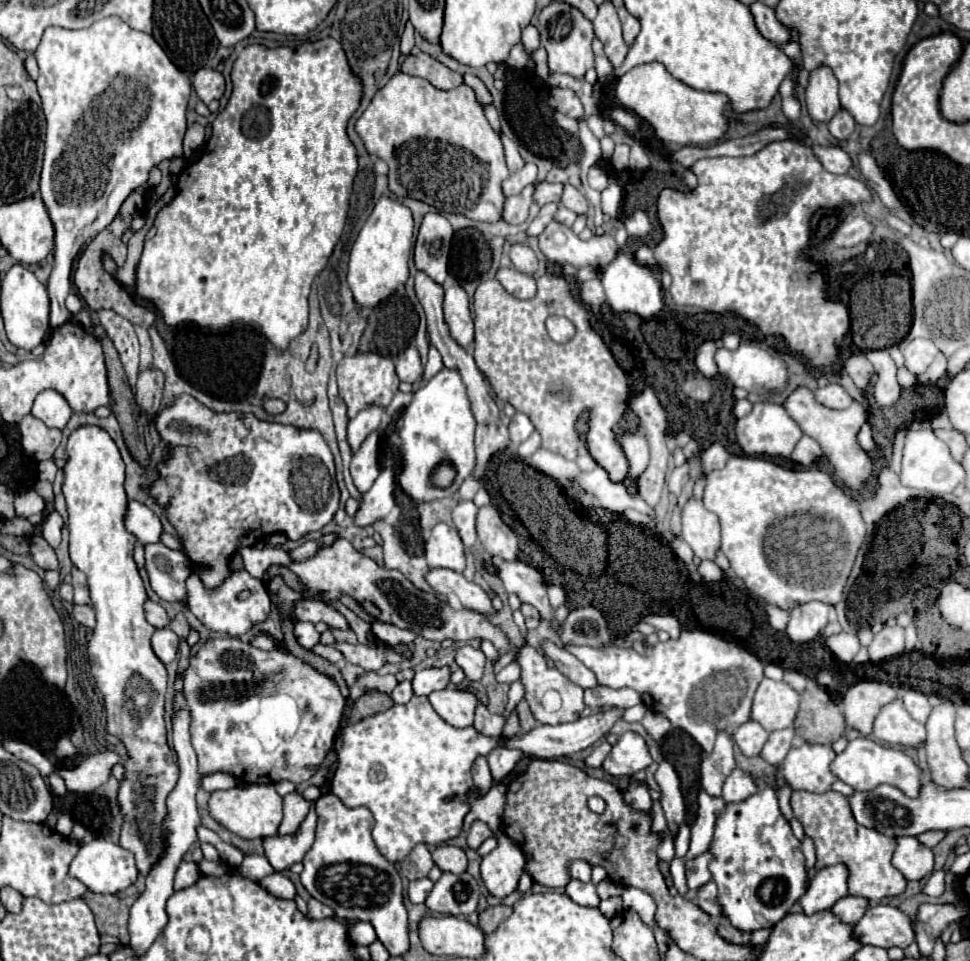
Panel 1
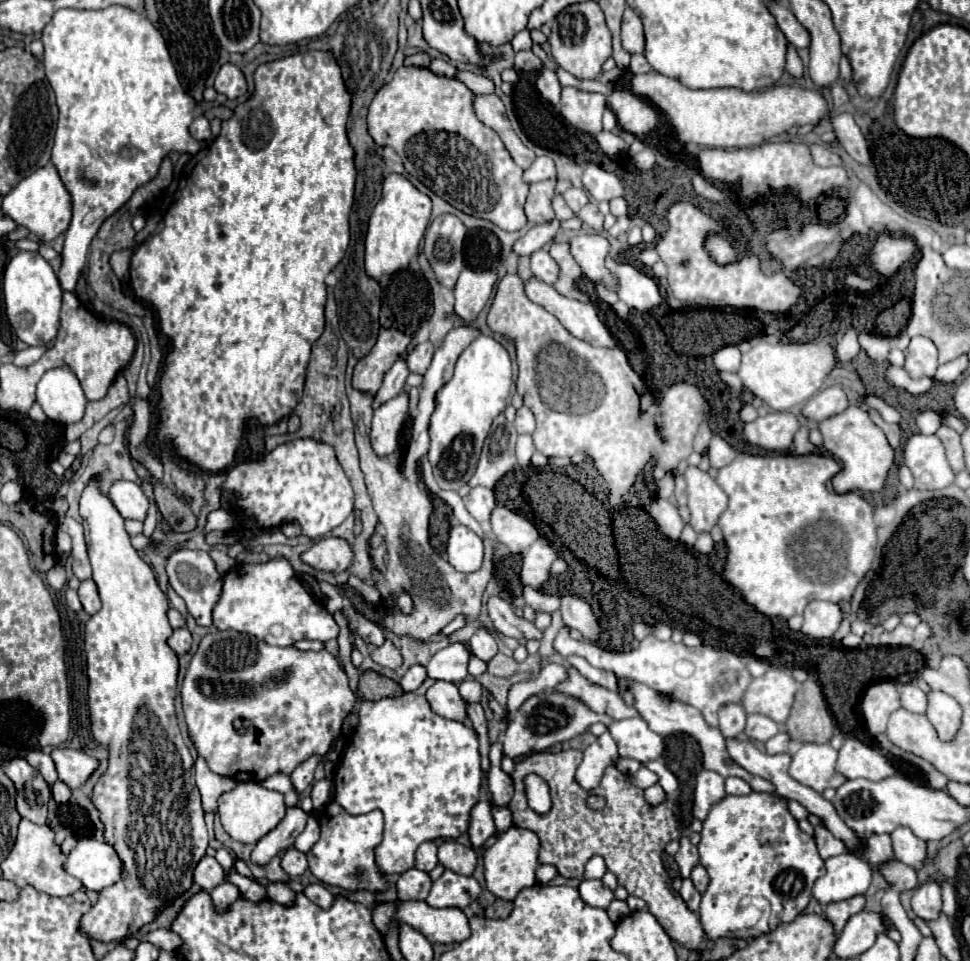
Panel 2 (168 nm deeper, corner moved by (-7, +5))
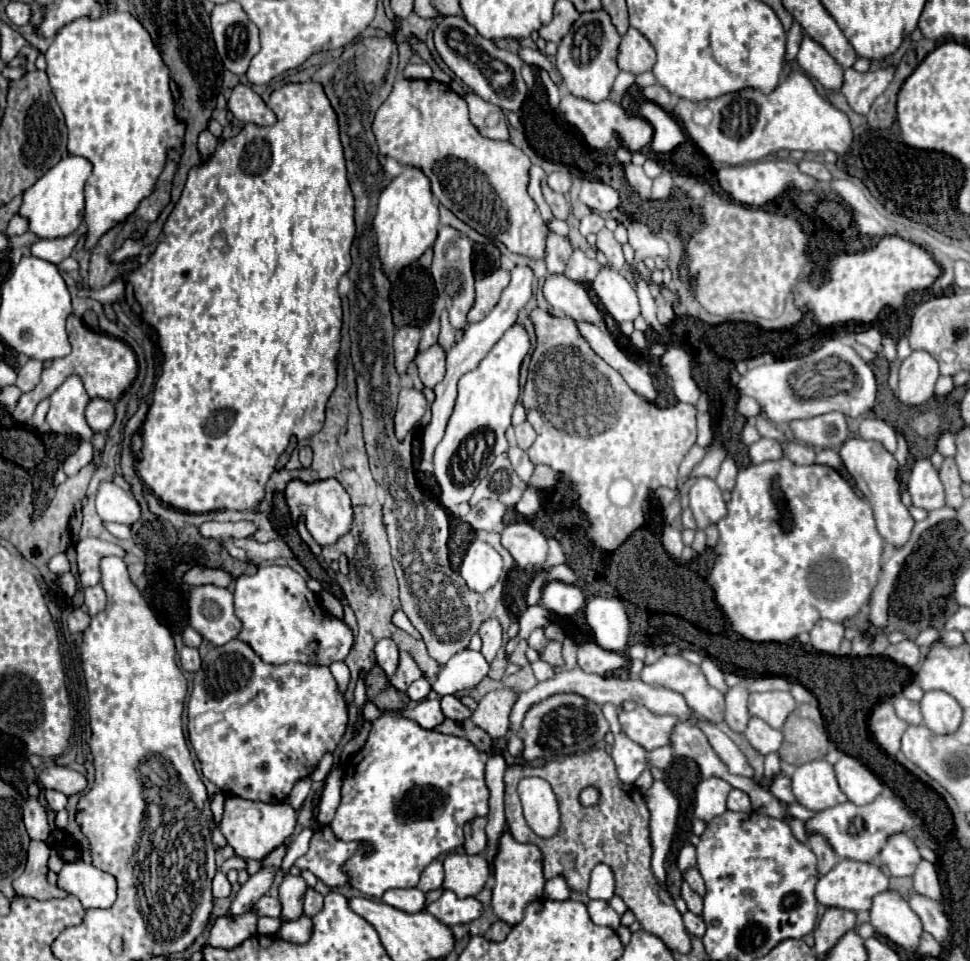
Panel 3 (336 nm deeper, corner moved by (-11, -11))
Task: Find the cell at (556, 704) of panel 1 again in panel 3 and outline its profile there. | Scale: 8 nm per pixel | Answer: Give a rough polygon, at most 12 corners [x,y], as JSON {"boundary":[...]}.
{"boundary":[[645,706],[619,714],[625,734],[643,748],[669,746],[677,716]]}

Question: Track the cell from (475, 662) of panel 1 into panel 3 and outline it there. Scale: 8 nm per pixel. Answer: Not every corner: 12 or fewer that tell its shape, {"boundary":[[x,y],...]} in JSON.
{"boundary":[[487,618],[479,636],[483,656],[493,662],[503,646],[503,628],[497,618]]}

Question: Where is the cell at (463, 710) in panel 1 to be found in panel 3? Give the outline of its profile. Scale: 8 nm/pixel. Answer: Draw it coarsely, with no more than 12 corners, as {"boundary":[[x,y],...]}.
{"boundary":[[439,700],[417,702],[401,714],[421,728],[435,728],[445,720]]}

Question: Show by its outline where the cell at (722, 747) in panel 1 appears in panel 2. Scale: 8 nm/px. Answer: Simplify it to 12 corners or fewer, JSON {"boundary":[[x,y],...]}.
{"boundary":[[729,704],[719,710],[725,740],[743,732],[745,708]]}

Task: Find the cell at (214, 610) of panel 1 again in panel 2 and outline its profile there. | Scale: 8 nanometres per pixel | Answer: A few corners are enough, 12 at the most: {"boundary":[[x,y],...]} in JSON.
{"boundary":[[237,564],[213,626],[275,646],[339,634],[291,564]]}

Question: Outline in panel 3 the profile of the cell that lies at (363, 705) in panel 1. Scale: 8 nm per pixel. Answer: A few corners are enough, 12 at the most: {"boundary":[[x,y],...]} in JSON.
{"boundary":[[377,664],[369,670],[367,700],[381,710],[403,710],[409,696],[389,684]]}

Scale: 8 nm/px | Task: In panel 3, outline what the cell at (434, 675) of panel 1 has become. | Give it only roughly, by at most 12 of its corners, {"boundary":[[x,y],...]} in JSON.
{"boundary":[[481,652],[455,654],[433,680],[439,694],[475,688],[489,672]]}

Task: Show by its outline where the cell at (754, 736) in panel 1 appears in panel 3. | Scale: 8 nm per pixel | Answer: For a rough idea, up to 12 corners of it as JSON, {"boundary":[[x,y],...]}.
{"boundary":[[751,718],[745,738],[761,754],[781,748],[783,734]]}

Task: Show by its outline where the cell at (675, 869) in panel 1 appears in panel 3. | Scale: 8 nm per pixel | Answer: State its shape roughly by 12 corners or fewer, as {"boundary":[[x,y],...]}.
{"boundary":[[691,912],[683,914],[689,934],[703,938],[705,922]]}

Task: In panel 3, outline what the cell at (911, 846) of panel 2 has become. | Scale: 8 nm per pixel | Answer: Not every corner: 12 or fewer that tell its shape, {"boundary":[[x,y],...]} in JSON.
{"boundary":[[905,832],[877,858],[891,876],[911,876],[921,860]]}

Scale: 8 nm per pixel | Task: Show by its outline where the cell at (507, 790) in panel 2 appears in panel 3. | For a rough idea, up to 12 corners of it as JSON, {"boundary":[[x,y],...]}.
{"boundary":[[501,836],[493,912],[517,926],[543,898],[537,846]]}

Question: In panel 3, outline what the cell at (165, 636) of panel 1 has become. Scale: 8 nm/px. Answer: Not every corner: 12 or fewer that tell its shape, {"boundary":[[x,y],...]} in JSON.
{"boundary":[[183,646],[181,668],[197,672],[201,666],[197,648]]}

